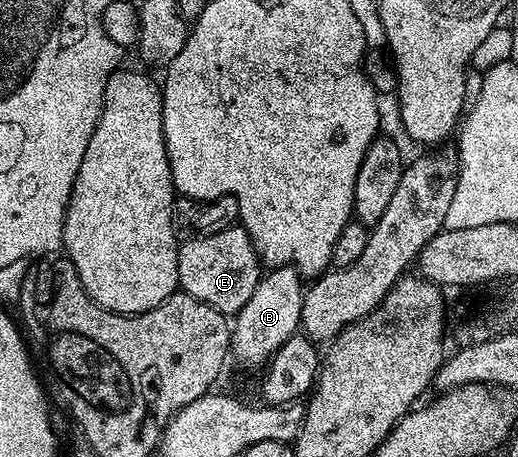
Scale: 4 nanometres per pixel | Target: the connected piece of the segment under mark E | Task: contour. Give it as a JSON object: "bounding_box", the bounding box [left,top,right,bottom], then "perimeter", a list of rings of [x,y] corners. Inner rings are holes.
{"bounding_box":[177,224,261,316],"perimeter":[[[234,224],[229,228],[223,228],[217,232],[193,238],[178,247],[177,251],[177,280],[182,291],[198,300],[207,302],[212,308],[217,308],[226,316],[236,315],[236,312],[246,305],[247,299],[251,298],[255,286],[261,277],[260,257],[254,250],[250,236],[246,234],[245,228]]]}

